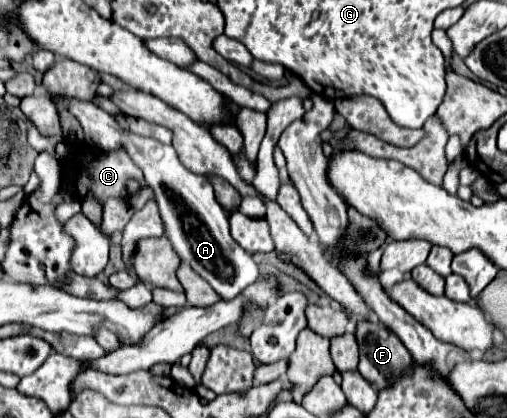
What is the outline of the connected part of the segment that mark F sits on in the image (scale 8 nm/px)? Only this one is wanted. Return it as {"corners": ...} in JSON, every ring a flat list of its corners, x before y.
{"corners":[[361,320,355,326,355,338,361,350,361,360,359,360,359,372,377,386,377,390,393,384,393,378,397,378,401,372,405,372,411,364,411,354,409,350,403,346,403,342,381,322,377,320]]}

